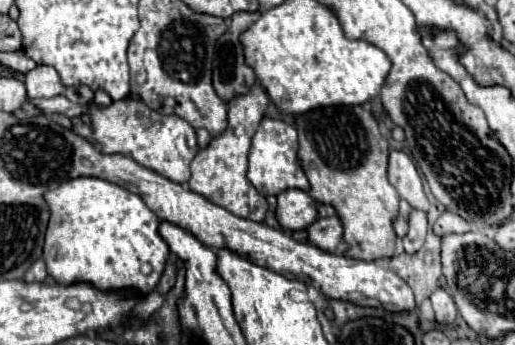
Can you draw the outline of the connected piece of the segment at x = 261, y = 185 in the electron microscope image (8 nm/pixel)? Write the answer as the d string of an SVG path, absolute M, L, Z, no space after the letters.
M263 118L253 140L251 140L251 152L249 152L249 172L247 178L249 182L257 188L259 194L263 196L277 196L283 190L289 188L299 188L299 190L309 190L307 176L303 172L303 166L297 158L297 130L281 120L271 120Z

